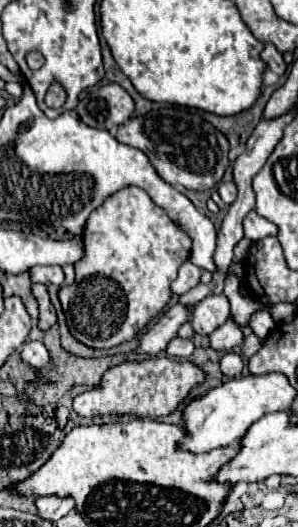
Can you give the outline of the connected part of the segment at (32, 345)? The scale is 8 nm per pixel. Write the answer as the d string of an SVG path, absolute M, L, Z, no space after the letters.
M25 342L23 350L21 350L21 358L35 368L43 368L49 362L49 350L45 348L43 342Z

